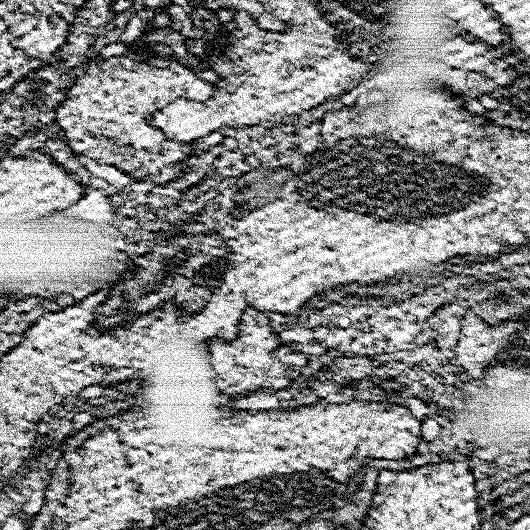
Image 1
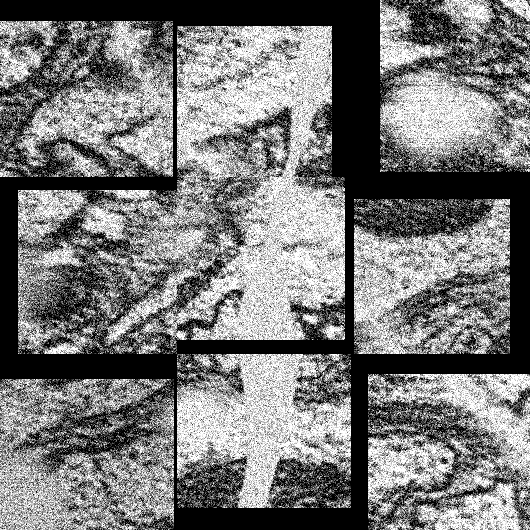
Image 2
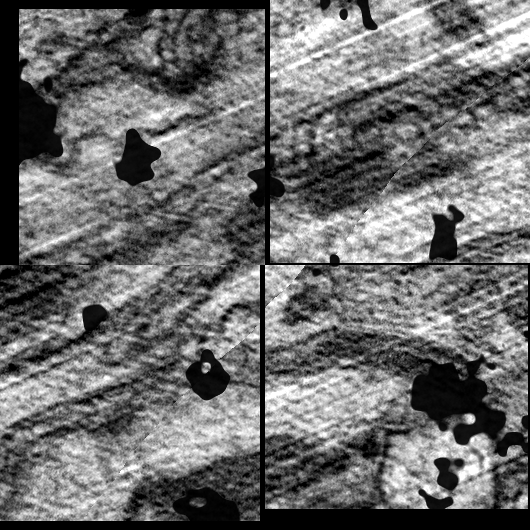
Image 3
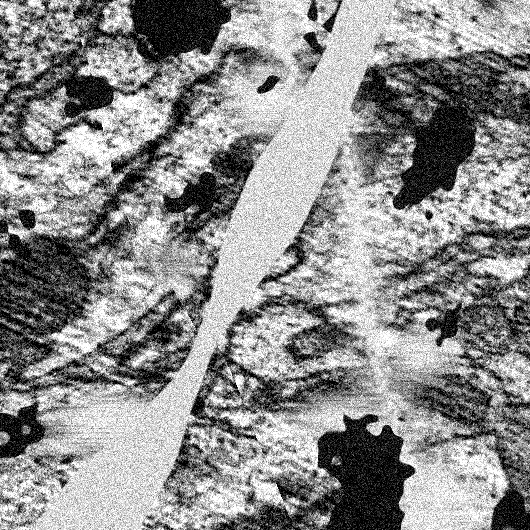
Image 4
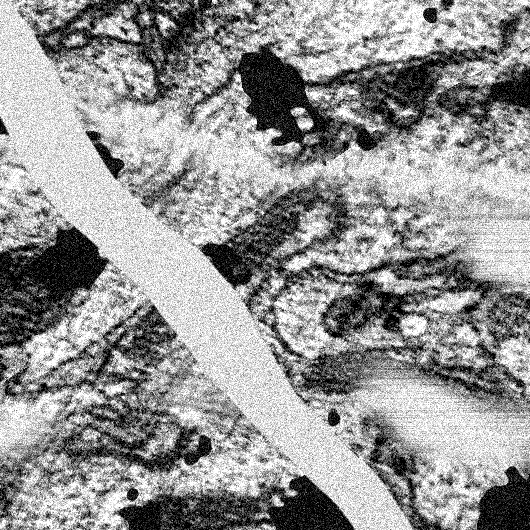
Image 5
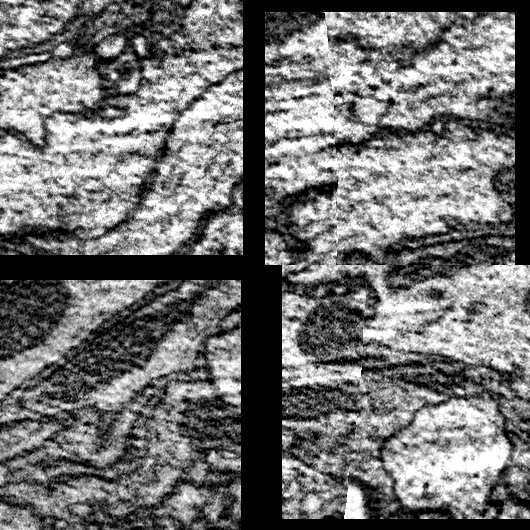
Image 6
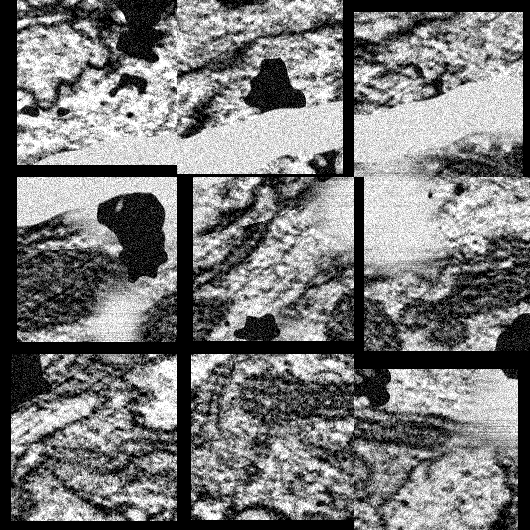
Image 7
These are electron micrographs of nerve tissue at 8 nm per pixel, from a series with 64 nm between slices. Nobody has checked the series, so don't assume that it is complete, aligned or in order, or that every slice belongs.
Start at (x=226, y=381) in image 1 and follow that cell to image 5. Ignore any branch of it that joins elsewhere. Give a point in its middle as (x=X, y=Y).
(x=361, y=322)

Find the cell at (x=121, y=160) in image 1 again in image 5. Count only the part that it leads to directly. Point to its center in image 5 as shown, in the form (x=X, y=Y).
(x=107, y=69)

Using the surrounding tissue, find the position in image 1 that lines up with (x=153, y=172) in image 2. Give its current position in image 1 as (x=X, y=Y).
(x=167, y=146)

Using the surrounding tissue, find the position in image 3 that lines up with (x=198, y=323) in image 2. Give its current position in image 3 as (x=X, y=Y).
(x=203, y=339)

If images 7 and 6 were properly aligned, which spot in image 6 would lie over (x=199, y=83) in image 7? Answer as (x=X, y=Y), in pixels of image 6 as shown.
(x=213, y=107)

